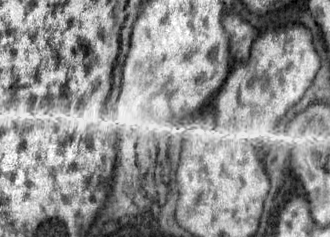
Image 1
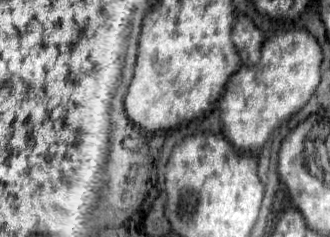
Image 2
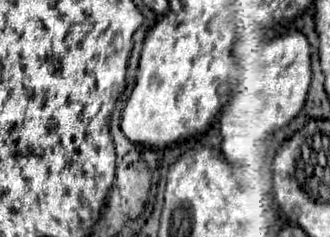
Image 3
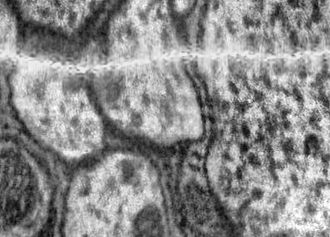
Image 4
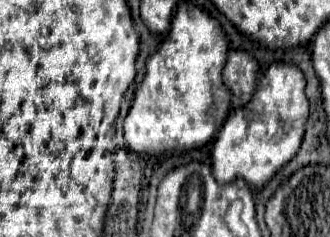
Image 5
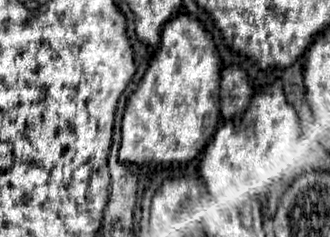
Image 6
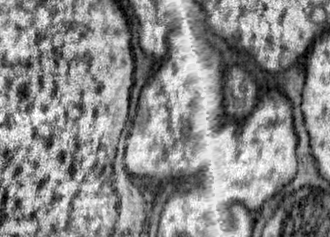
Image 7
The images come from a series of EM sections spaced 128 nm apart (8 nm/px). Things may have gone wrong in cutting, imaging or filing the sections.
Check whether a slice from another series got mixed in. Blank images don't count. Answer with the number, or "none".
none

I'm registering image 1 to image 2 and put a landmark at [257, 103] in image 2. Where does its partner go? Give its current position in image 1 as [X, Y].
[249, 108]

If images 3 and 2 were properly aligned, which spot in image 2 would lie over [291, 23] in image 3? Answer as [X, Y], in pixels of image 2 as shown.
[293, 24]

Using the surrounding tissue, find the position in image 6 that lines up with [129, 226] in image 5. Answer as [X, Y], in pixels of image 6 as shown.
[124, 231]

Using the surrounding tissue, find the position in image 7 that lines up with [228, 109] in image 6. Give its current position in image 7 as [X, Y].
[232, 99]

